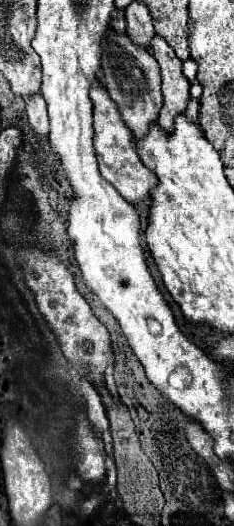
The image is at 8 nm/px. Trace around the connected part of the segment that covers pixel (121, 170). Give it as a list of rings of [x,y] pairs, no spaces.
[[[95,82],[91,86],[89,96],[93,102],[93,118],[95,118],[93,120],[93,126],[95,126],[93,144],[95,144],[95,154],[97,154],[97,162],[99,162],[99,170],[103,174],[103,178],[107,182],[111,182],[115,186],[115,190],[131,204],[149,200],[149,190],[157,186],[157,176],[149,168],[145,168],[141,158],[137,156],[137,150],[131,142],[133,134],[123,124],[119,110],[115,108],[115,102],[109,98],[109,94],[101,82]]]

